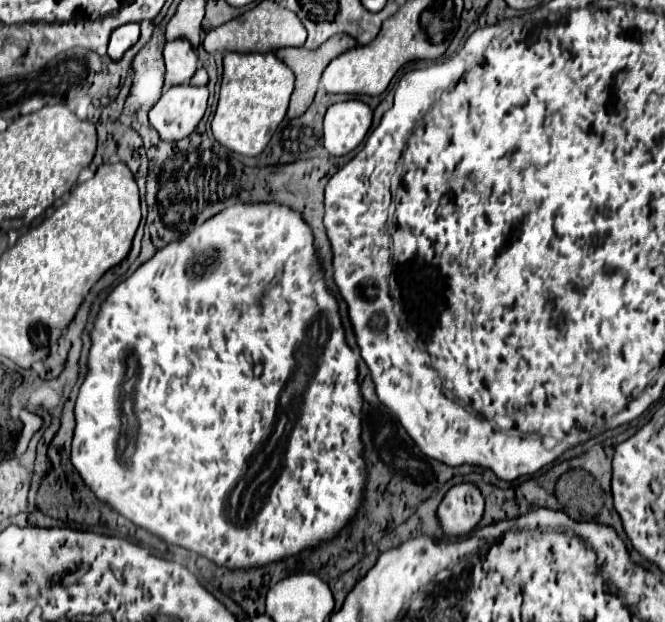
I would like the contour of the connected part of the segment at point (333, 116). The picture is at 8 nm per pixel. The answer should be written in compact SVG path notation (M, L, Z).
M340 101L328 107L324 117L324 147L330 155L354 151L372 125L372 109L358 101Z

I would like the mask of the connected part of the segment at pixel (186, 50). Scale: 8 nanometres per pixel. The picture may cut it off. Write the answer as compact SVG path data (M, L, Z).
M186 39L168 41L164 47L164 63L166 63L166 75L164 75L164 89L188 83L192 75L196 73L196 51L192 45L186 43Z

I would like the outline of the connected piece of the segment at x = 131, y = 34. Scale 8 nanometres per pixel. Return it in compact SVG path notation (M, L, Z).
M126 23L122 27L118 27L108 43L108 55L112 61L120 61L122 55L138 41L140 37L140 25L136 23Z

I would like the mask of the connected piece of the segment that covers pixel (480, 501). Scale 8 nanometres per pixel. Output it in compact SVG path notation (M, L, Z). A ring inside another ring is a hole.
M474 483L454 485L438 507L438 517L448 537L472 531L484 513L484 495Z

